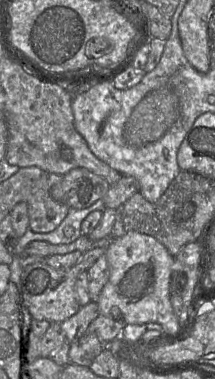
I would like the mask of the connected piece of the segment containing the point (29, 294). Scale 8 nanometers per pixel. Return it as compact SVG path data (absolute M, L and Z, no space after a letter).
M97 247L83 253L81 259L69 270L55 270L46 263L34 263L23 269L21 275L22 299L35 320L62 323L76 314L81 306L77 301L75 285L80 273L88 271L107 247Z

